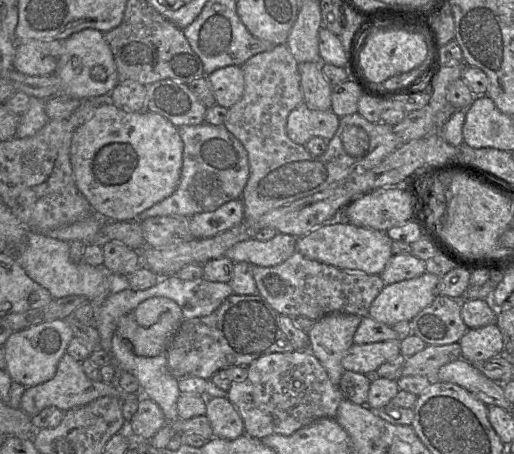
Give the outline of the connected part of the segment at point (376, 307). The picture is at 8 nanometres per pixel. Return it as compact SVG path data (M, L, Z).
M425 272L416 278L386 285L371 303L368 316L391 327L401 321L411 321L437 296L440 277Z

